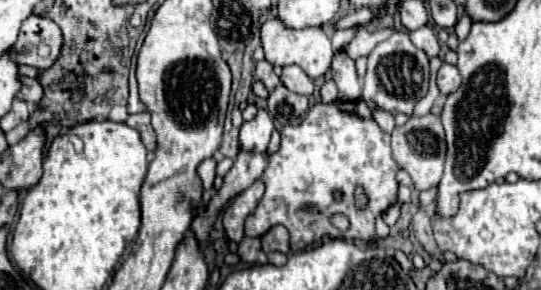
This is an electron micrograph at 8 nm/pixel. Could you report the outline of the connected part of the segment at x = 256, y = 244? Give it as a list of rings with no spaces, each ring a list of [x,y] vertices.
[[[244,238],[237,250],[240,260],[247,264],[266,264],[268,258],[260,248],[260,238]]]

